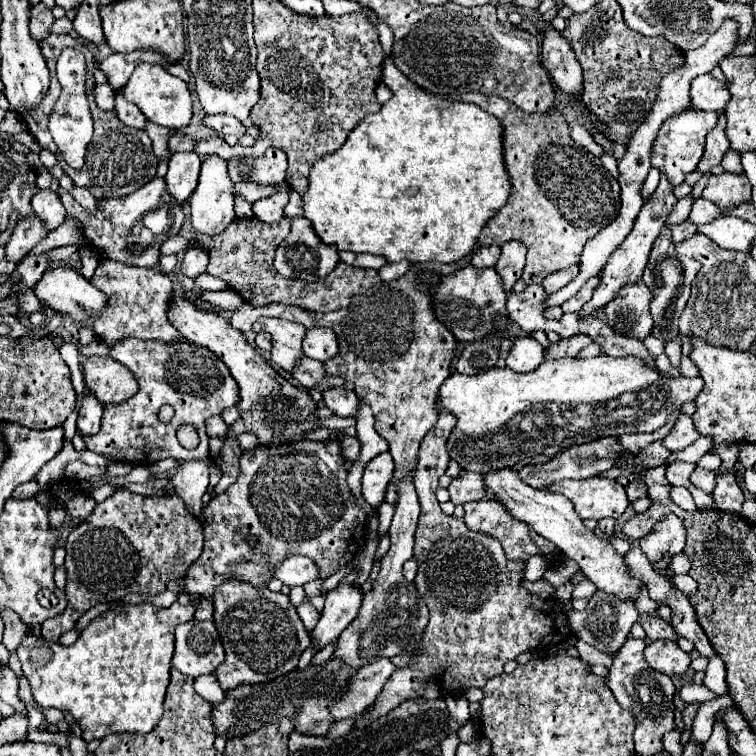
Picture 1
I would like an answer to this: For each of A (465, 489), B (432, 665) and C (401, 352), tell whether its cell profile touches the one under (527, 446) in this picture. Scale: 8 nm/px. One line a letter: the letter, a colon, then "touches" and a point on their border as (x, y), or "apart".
A: touches (472, 471)
B: touches (452, 429)
C: touches (438, 391)

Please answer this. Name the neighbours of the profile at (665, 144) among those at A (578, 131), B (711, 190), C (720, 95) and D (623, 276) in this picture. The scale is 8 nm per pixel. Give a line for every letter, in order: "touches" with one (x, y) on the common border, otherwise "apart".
A: apart
B: apart
C: touches (708, 110)
D: touches (667, 179)

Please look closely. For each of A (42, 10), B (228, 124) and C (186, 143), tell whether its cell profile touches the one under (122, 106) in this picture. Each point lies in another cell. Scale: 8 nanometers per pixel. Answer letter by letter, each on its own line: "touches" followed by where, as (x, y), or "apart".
A: apart
B: apart
C: apart

